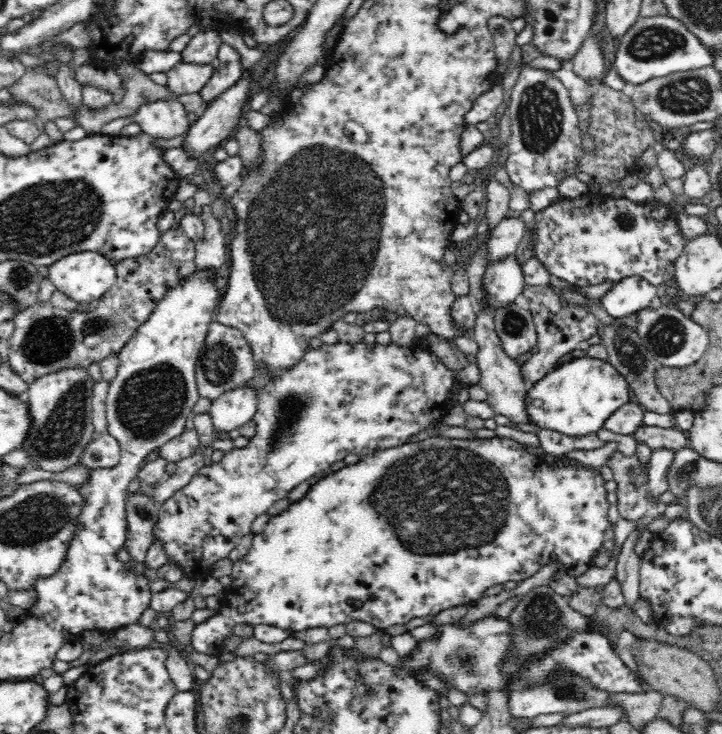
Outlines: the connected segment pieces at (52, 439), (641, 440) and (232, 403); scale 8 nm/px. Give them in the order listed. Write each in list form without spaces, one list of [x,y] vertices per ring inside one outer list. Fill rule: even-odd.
[[[86,368],[58,370],[37,378],[25,395],[32,428],[28,438],[17,450],[24,451],[34,470],[50,473],[65,472],[80,463],[86,446],[96,438],[92,425],[93,382]]]
[[[644,426],[632,438],[636,445],[647,446],[652,453],[657,450],[669,450],[678,453],[680,450],[691,449],[691,443],[683,431],[659,428],[658,426]]]
[[[249,386],[239,388],[238,391],[231,391],[212,403],[209,411],[210,421],[217,432],[238,431],[253,421],[257,406],[256,393],[250,390]]]

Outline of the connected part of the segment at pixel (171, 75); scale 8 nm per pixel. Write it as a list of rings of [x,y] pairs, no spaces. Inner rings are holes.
[[[176,64],[167,72],[167,87],[176,96],[199,93],[204,86],[213,82],[215,70],[209,64]]]

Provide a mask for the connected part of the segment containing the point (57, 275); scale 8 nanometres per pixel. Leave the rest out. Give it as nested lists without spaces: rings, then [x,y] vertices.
[[[78,252],[49,266],[49,279],[70,300],[85,306],[104,296],[116,282],[113,262],[97,252]]]

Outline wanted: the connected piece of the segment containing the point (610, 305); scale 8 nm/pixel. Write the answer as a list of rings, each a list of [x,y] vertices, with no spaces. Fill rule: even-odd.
[[[628,277],[618,281],[599,298],[601,306],[612,319],[621,319],[639,312],[661,295],[657,286],[642,277]]]

